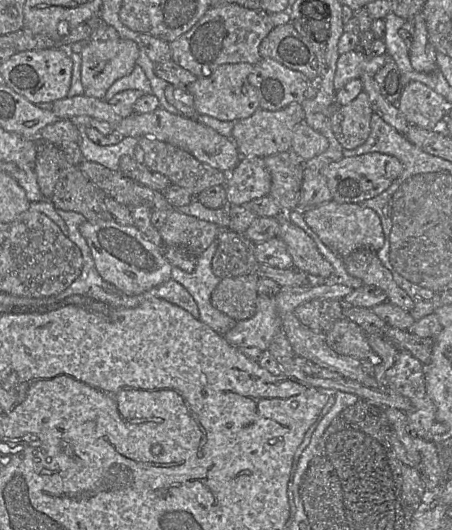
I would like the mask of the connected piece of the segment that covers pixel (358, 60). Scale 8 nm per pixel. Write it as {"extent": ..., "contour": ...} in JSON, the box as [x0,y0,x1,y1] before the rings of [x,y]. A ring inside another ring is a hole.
{"extent":[333,50,387,91],"contour":[[[355,50],[340,54],[333,81],[335,91],[352,79],[360,79],[363,74],[374,76],[384,66],[387,55],[364,55]]]}

